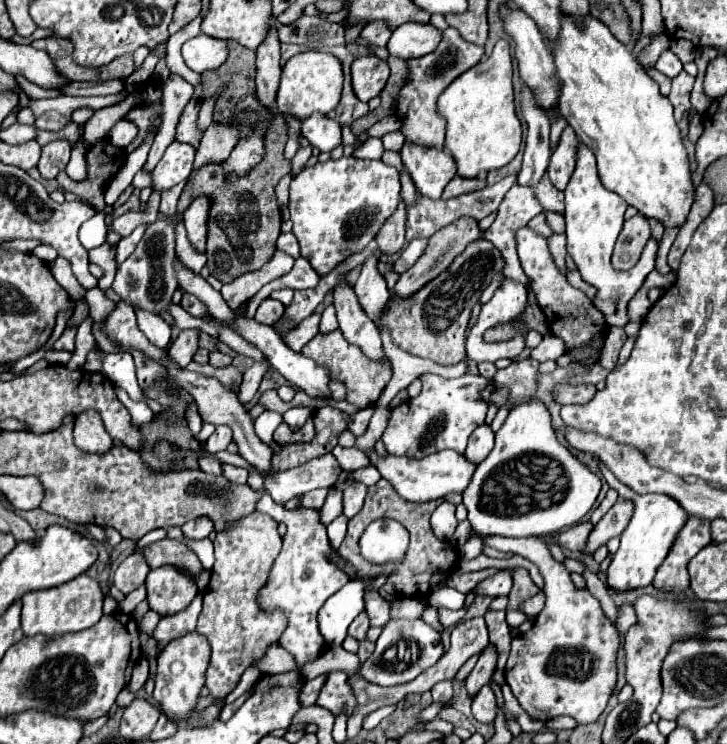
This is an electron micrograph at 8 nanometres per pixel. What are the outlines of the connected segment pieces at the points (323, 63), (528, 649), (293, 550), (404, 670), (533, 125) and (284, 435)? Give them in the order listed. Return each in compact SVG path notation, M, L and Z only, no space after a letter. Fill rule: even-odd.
M305 51L291 57L281 73L281 85L277 93L277 111L295 115L297 119L307 117L315 111L329 113L337 107L343 89L343 67L335 55L321 51Z
M489 537L483 543L499 549L503 553L521 555L521 557L533 561L545 579L545 589L543 589L543 593L547 597L545 607L535 617L533 627L527 633L523 633L521 637L511 641L511 655L509 655L507 669L505 669L507 685L511 687L513 695L517 697L521 709L531 719L537 719L543 723L551 721L555 717L561 717L561 715L569 715L581 725L589 725L589 723L597 721L599 715L603 713L603 709L607 707L607 701L617 683L617 651L621 647L621 637L619 637L617 627L603 615L599 601L587 589L577 591L573 587L569 571L551 557L547 545L543 545L541 539L537 539L537 537L525 537L525 539Z
M263 495L259 499L257 511L267 513L287 525L283 549L271 569L267 585L259 595L259 605L267 611L283 609L283 613L287 613L289 627L285 629L283 639L279 639L279 645L283 645L297 659L297 663L303 665L307 661L317 659L325 651L325 641L317 629L317 611L333 593L337 593L345 583L349 583L349 577L327 559L333 547L329 545L325 525L319 521L319 511L305 507L285 509L283 505L277 505L271 495Z
M397 619L387 623L387 627L377 639L375 651L365 663L361 663L359 675L361 679L381 687L403 685L413 681L419 673L423 673L423 669L435 665L435 661L439 661L441 655L443 655L443 643L439 633L431 625L423 623L421 619Z
M523 87L521 93L521 105L523 105L523 117L527 121L527 145L523 155L523 165L517 175L519 185L537 185L543 177L543 173L549 167L549 121L543 117L543 111L535 105L535 101L529 95L531 91Z
M281 423L281 425L275 429L273 439L275 439L275 443L279 443L279 445L301 443L301 431L299 431L299 433L291 433L291 431L289 431L289 427L285 427L285 423Z

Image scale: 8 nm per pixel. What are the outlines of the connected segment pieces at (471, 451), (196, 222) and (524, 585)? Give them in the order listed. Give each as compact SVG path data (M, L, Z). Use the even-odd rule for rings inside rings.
M481 425L479 429L475 429L475 433L471 433L469 437L469 445L465 451L465 459L479 465L493 449L493 431L489 425Z
M207 195L195 197L191 205L185 211L183 223L189 235L189 241L203 253L205 251L205 241L207 241L207 221L209 221L209 209L211 209L211 199Z
M517 567L512 569L511 573L513 573L513 589L509 593L509 609L517 609L521 601L537 595L539 587L531 581L527 569Z

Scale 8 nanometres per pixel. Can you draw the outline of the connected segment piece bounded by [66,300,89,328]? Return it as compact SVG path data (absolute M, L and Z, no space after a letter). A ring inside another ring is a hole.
M85 300L76 301L72 317L68 320L66 328L78 327L89 316L89 306Z

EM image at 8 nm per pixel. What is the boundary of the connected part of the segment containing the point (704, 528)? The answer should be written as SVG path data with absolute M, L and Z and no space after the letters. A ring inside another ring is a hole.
M689 515L679 537L675 537L669 555L657 569L653 579L653 587L669 593L685 593L689 589L689 573L687 563L711 543L711 521L703 517Z

